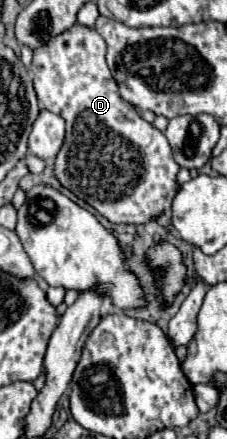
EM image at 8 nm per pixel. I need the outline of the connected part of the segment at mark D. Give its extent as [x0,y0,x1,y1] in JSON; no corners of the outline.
[29,22,179,224]

